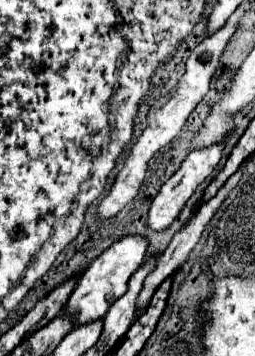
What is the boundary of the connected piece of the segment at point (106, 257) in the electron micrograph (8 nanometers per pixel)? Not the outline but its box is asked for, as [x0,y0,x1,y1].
[64,234,148,326]

